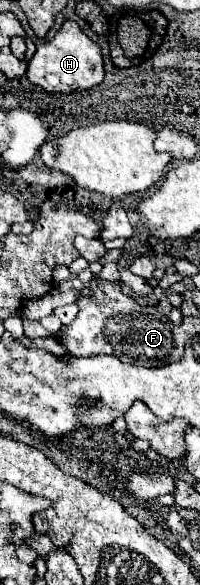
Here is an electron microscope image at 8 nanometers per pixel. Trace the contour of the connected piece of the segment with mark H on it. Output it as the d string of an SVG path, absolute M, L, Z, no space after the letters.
M65 21L53 41L37 45L35 57L29 61L27 77L33 85L43 87L49 93L71 93L77 89L91 89L105 79L101 47L93 43L75 21Z

